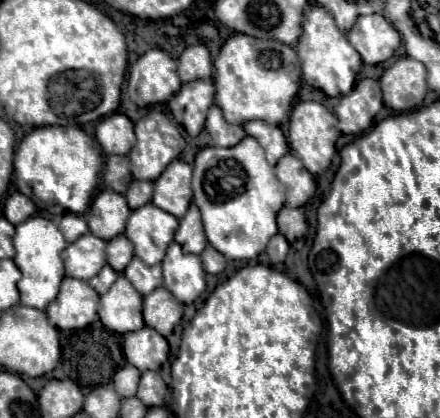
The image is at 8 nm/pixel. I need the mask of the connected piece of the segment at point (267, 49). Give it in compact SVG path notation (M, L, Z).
M234 34L215 58L215 104L221 106L225 120L233 124L245 124L249 120L281 124L291 114L293 98L301 86L299 78L299 58L291 46Z

